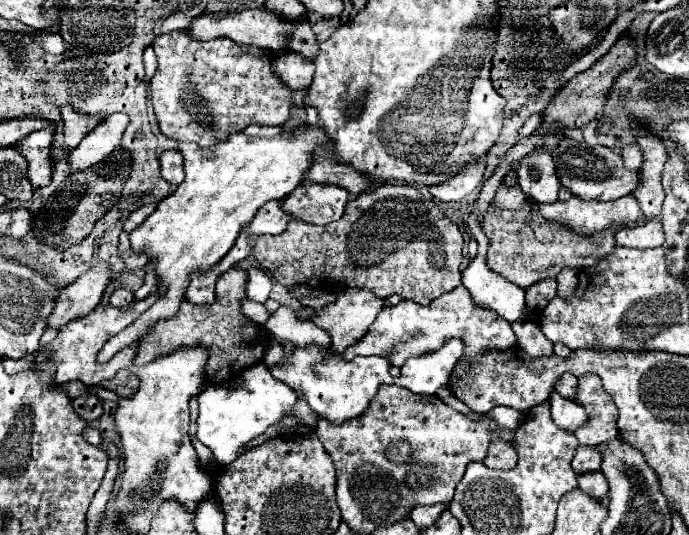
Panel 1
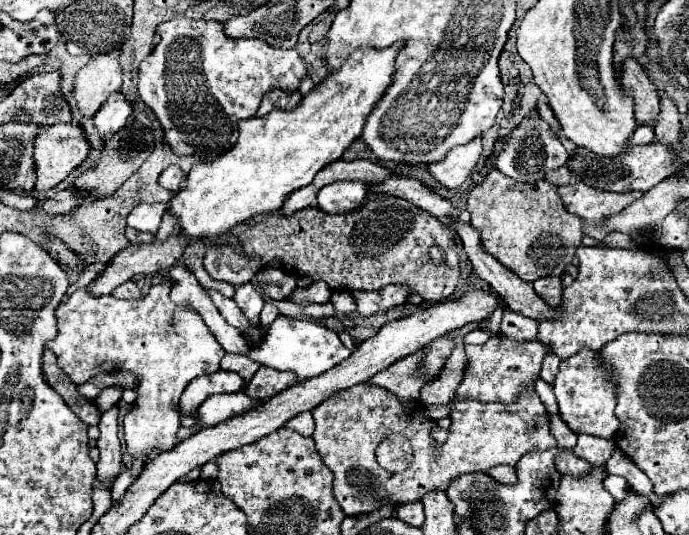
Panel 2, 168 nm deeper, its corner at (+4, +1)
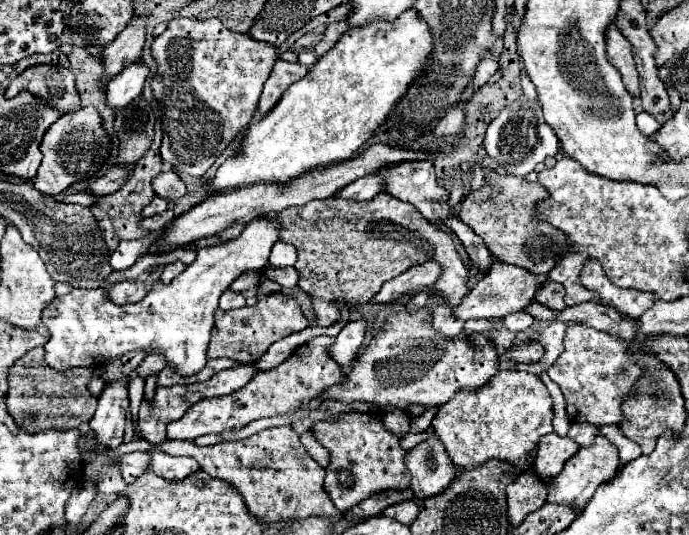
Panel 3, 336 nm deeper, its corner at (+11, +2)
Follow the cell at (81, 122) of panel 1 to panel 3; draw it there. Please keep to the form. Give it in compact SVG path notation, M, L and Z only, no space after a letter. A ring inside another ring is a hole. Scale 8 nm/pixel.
M135 16L127 28L105 46L101 62L103 62L103 84L109 82L115 74L119 74L131 62L141 58L141 50L145 46L145 16Z

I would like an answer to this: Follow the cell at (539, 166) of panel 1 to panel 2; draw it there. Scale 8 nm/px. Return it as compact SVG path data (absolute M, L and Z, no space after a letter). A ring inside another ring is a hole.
M542 119L534 121L522 121L514 131L512 139L508 141L508 147L498 155L496 159L496 169L506 173L508 177L520 181L520 183L536 183L544 179L544 175L552 169L558 169L566 163L568 153L562 147L562 143L550 133L548 125Z

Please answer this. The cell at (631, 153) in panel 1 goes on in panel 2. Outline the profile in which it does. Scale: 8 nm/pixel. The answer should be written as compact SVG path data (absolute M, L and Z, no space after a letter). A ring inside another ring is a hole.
M638 127L632 133L632 141L630 145L648 145L654 141L654 129L652 127Z

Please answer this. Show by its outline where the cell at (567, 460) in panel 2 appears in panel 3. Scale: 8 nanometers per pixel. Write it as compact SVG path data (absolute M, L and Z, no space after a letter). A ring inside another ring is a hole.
M555 432L545 434L541 438L541 444L537 446L539 446L539 452L535 460L535 472L541 478L555 478L561 472L563 464L579 450L577 442L569 440L569 436L561 438Z

